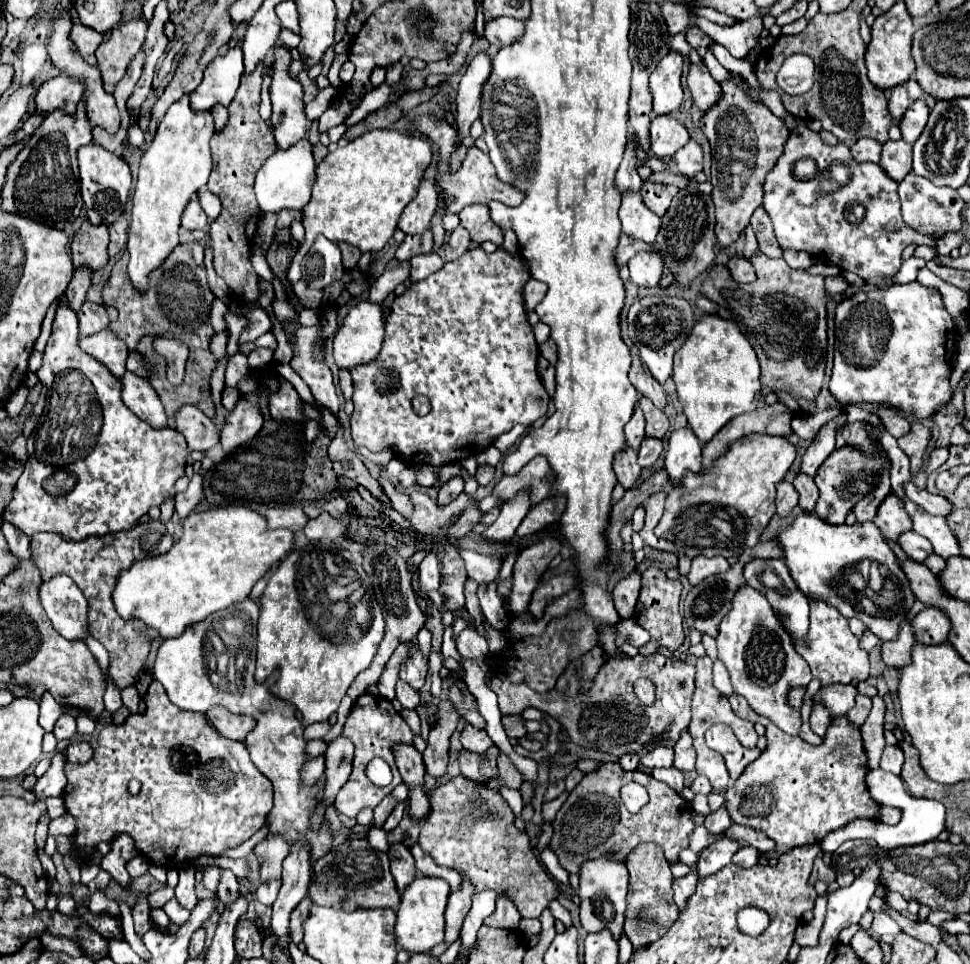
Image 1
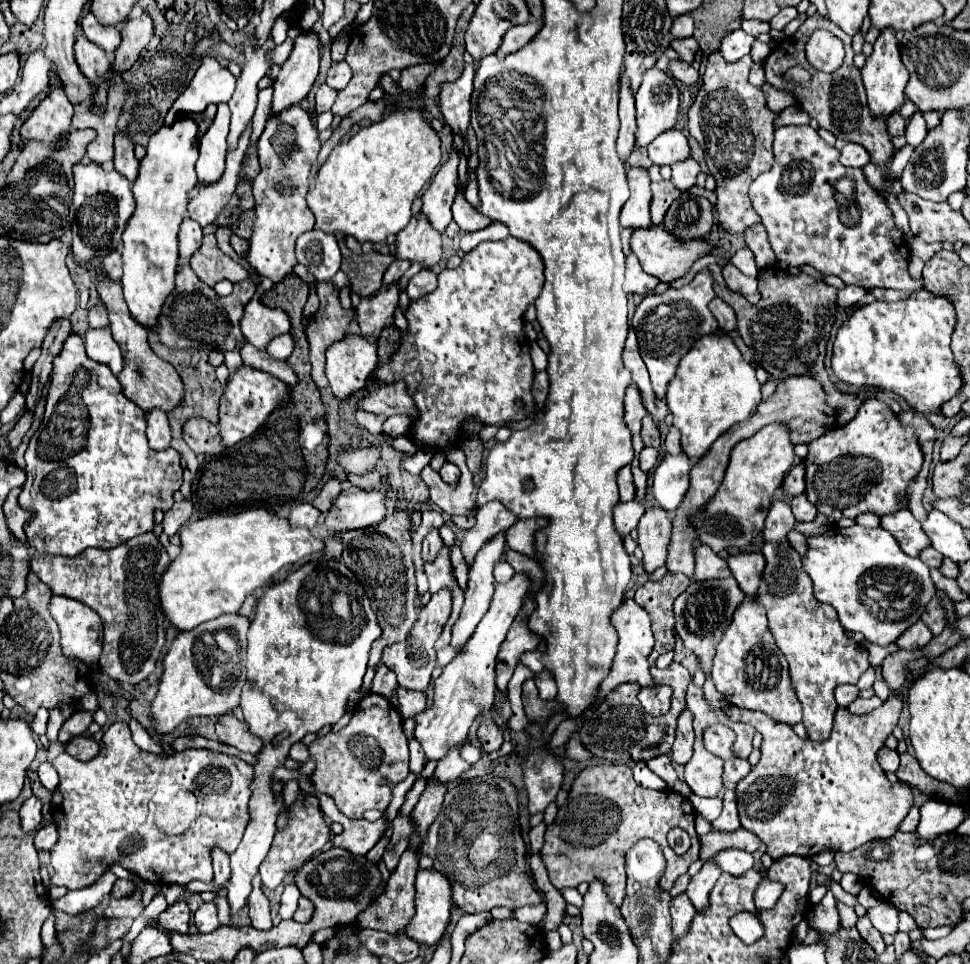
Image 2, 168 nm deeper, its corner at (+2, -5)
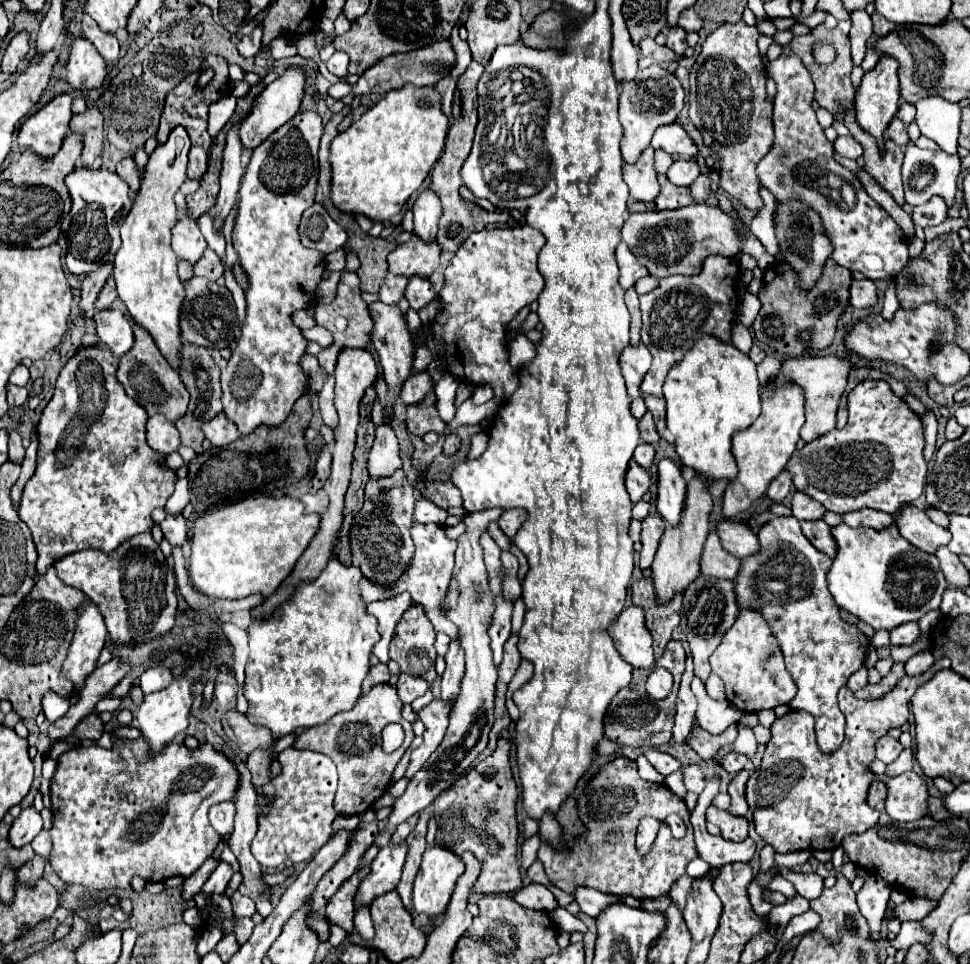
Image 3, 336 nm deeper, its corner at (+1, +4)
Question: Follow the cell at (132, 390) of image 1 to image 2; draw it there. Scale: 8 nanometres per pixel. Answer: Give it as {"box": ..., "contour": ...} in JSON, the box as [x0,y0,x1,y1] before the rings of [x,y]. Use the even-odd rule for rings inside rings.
{"box":[146,408,170,450],"contour":[[[154,408],[154,412],[146,412],[146,436],[150,442],[150,448],[154,450],[166,450],[170,446],[170,428],[168,428],[168,418],[166,412]]]}

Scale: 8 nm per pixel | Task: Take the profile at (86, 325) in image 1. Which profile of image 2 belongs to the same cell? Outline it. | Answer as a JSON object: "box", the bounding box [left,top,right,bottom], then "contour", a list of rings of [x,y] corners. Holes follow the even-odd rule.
{"box":[88,304,108,328],"contour":[[[96,304],[90,312],[88,312],[88,326],[90,328],[106,328],[108,326],[108,314],[104,304]]]}

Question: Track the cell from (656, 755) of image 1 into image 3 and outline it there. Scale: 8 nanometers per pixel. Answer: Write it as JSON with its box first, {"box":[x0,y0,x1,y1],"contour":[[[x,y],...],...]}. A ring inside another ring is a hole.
{"box":[645,749,681,777],"contour":[[[647,749],[647,751],[645,751],[645,757],[649,759],[649,763],[651,763],[663,777],[667,777],[667,775],[671,775],[673,771],[681,769],[681,763],[679,763],[675,757],[671,757],[669,753],[661,753],[661,751],[657,751],[657,749]]]}

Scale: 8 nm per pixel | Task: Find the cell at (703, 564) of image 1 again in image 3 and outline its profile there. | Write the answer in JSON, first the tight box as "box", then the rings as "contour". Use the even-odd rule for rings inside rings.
{"box":[701,531,741,581],"contour":[[[711,531],[707,537],[707,543],[705,543],[703,559],[701,559],[701,573],[717,577],[717,579],[731,579],[733,581],[737,577],[739,563],[741,563],[739,559],[731,557],[727,551],[723,551],[717,533]]]}

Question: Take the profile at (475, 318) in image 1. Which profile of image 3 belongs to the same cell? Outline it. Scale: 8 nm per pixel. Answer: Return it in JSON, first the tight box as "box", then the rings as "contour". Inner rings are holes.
{"box":[433,225,545,399],"contour":[[[529,225],[513,229],[483,229],[471,233],[469,239],[463,241],[455,257],[451,259],[449,267],[445,269],[445,285],[441,289],[439,299],[447,309],[435,317],[433,331],[439,339],[445,341],[447,369],[453,371],[459,381],[465,381],[469,373],[469,383],[473,385],[481,385],[485,381],[493,383],[495,395],[499,399],[507,399],[507,395],[511,395],[519,387],[517,371],[507,361],[507,337],[505,337],[507,321],[511,321],[521,307],[533,303],[543,291],[545,283],[541,273],[537,271],[537,253],[541,251],[543,245],[545,245],[543,233],[539,233]]]}

